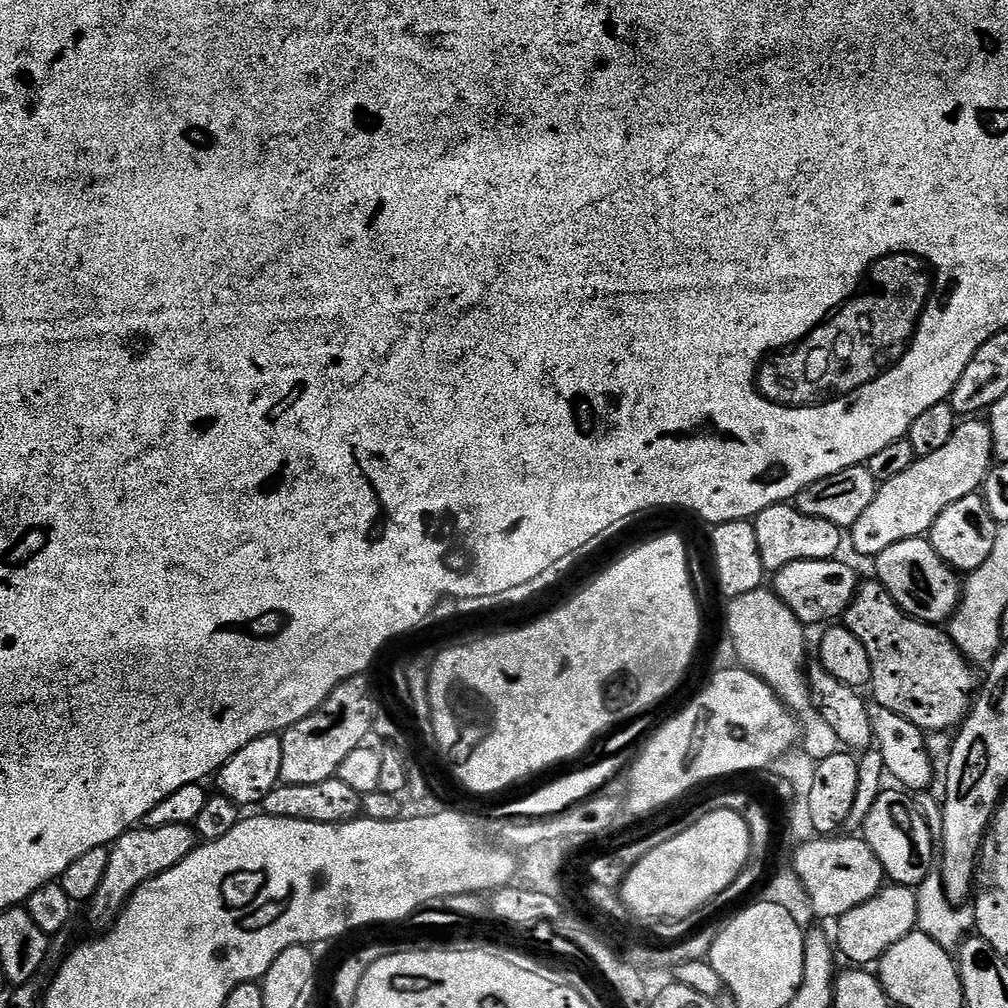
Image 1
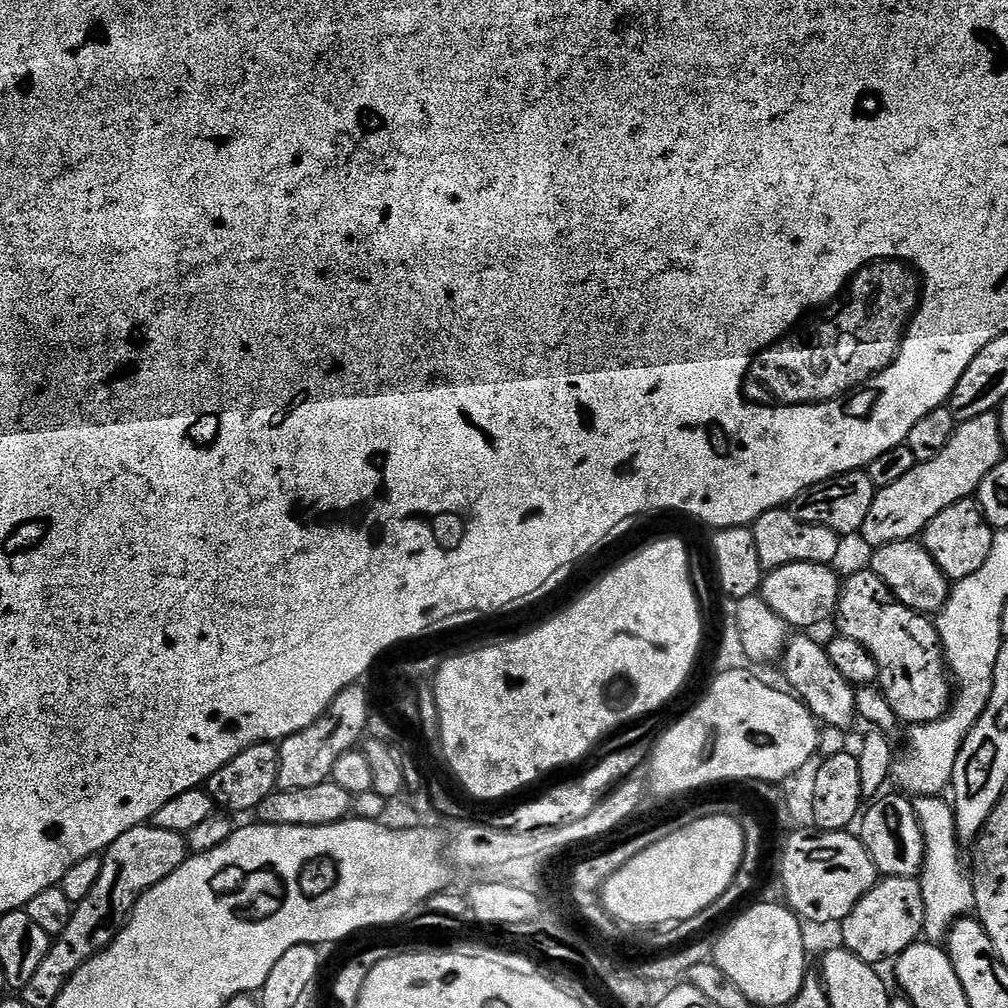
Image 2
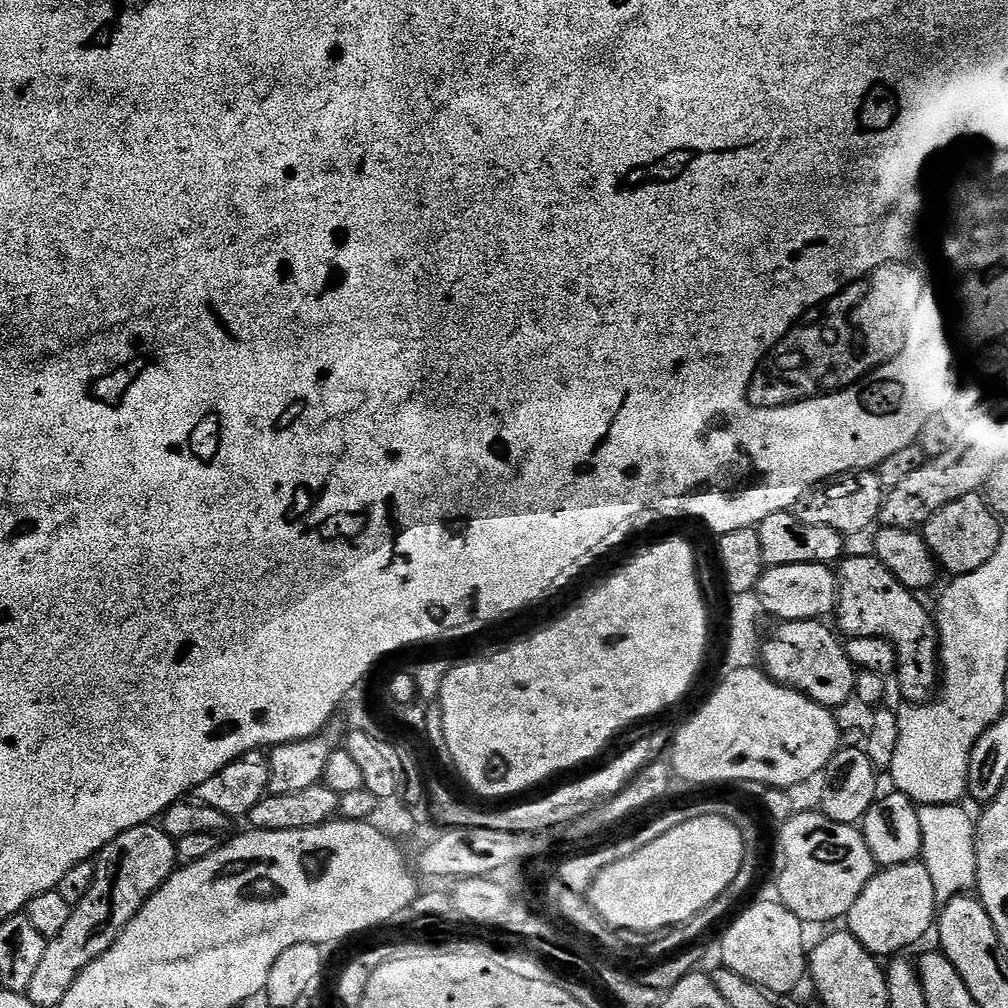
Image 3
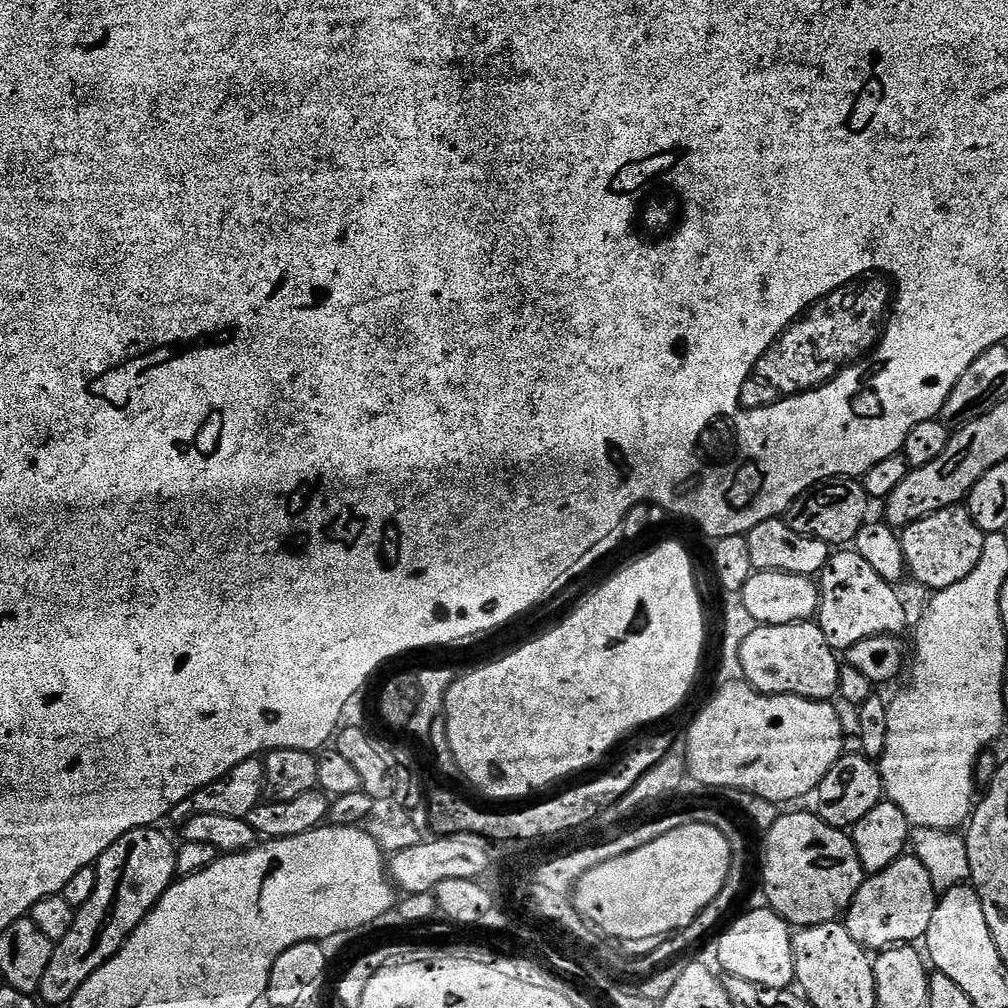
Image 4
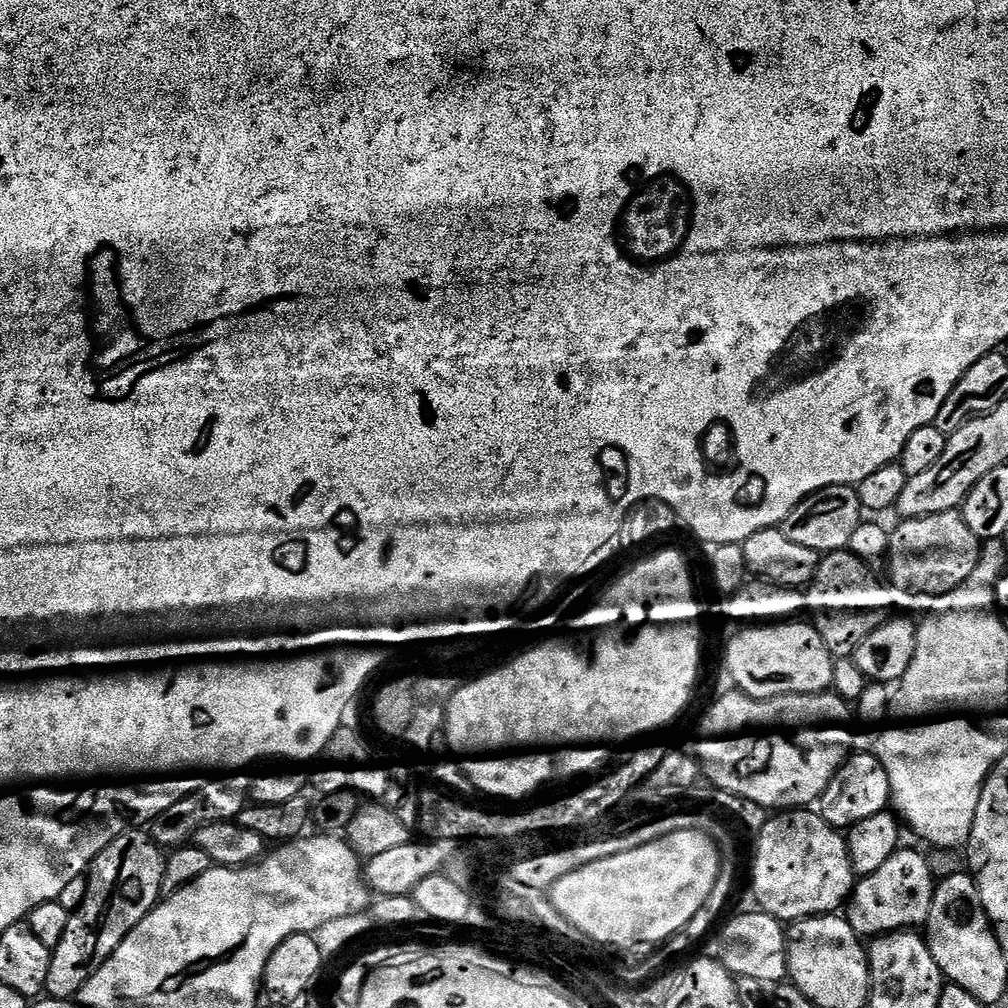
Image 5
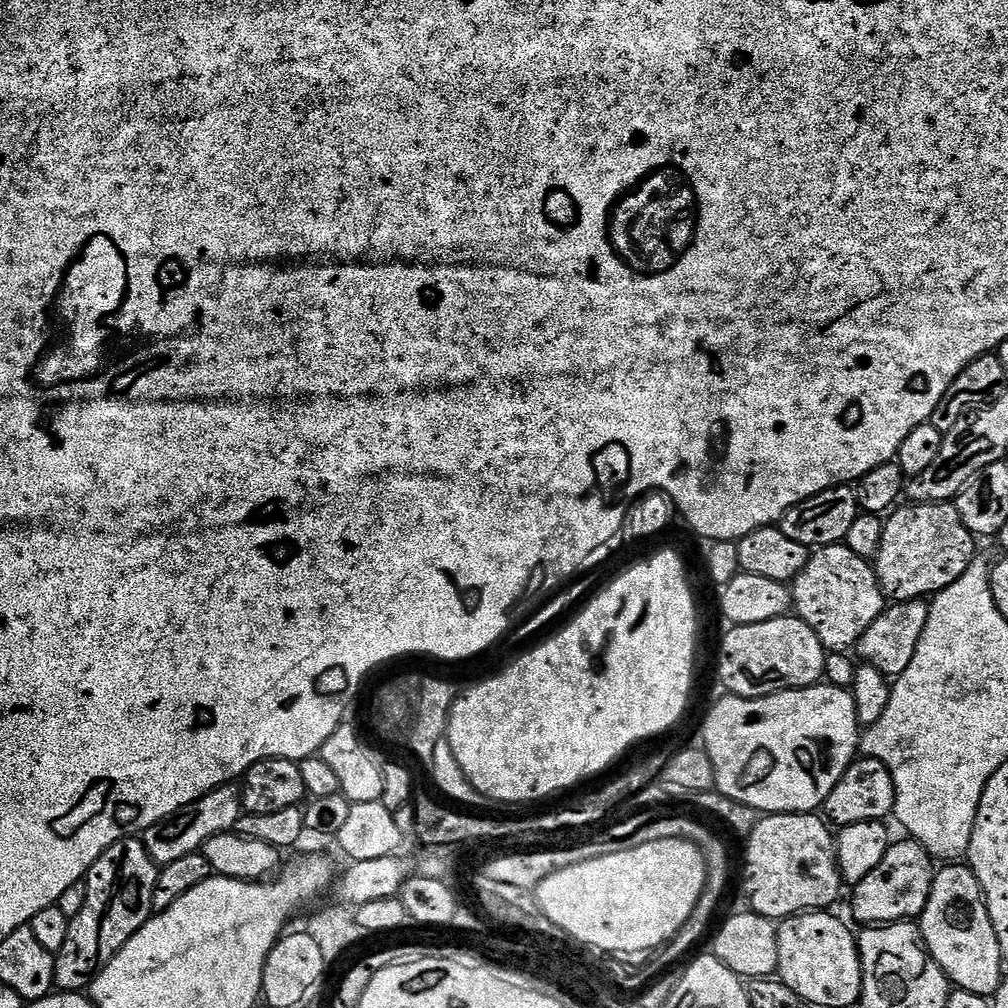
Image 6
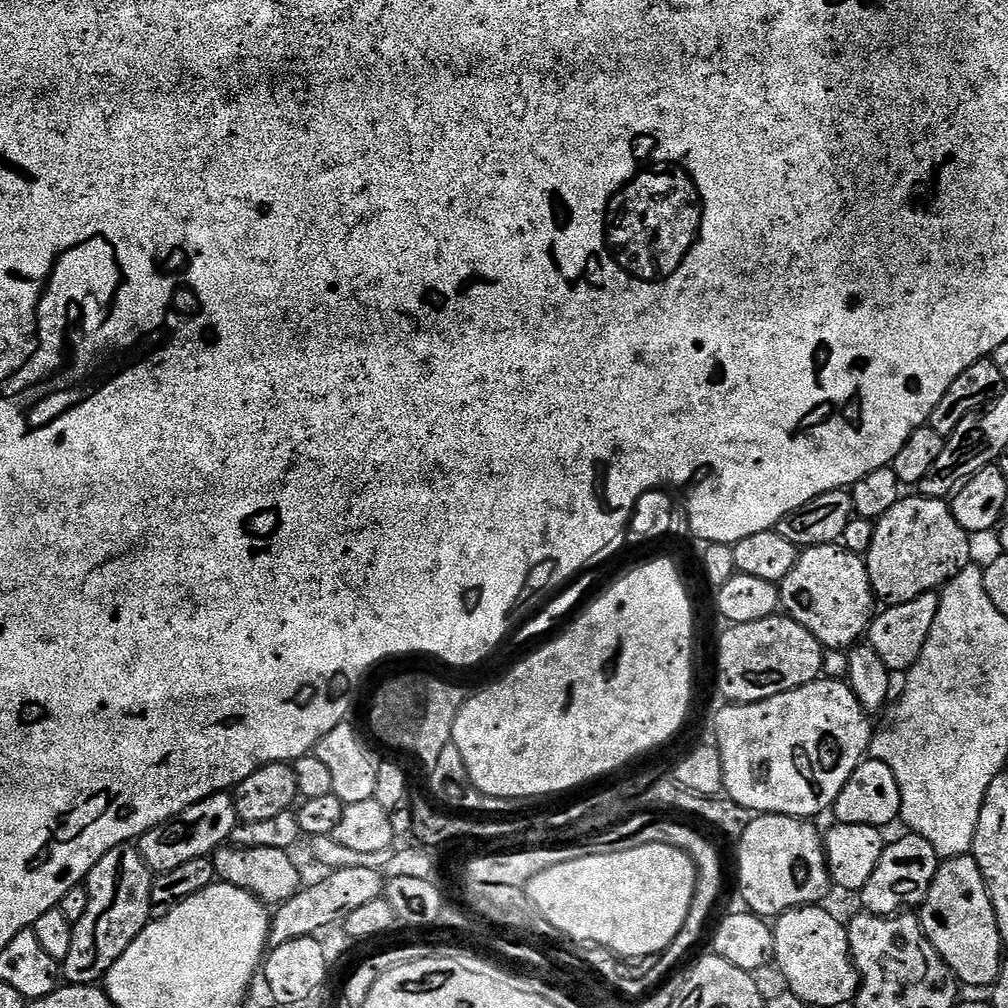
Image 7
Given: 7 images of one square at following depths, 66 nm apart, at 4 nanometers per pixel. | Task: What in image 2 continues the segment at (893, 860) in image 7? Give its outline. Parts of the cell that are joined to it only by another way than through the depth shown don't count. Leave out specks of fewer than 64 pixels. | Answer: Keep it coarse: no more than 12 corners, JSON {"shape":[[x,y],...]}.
{"shape":[[890,876],[839,925],[862,962],[895,961],[921,939],[919,879]]}

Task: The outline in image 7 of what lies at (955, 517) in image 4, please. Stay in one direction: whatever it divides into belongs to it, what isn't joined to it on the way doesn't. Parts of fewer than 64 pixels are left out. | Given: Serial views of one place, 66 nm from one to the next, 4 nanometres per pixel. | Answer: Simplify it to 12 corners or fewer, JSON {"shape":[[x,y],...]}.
{"shape":[[905,495],[866,563],[885,605],[943,589],[973,559],[947,499]]}

